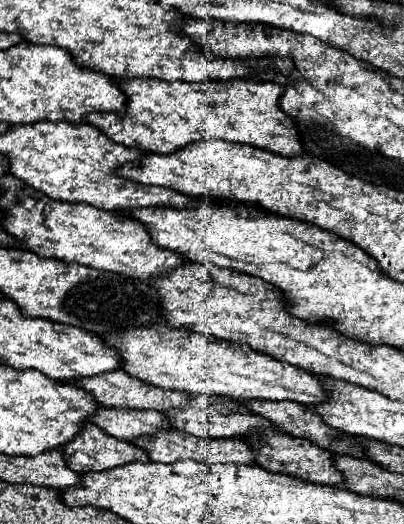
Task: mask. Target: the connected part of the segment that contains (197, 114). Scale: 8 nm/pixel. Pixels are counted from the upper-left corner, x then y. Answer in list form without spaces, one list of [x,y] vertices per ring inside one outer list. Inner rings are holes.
[[[126,79],[118,81],[126,93],[124,113],[92,113],[90,125],[108,133],[112,141],[142,149],[146,153],[174,153],[200,139],[224,139],[232,143],[246,143],[282,157],[302,153],[302,143],[292,117],[280,109],[284,85],[258,79],[232,81],[160,81],[160,79]]]

